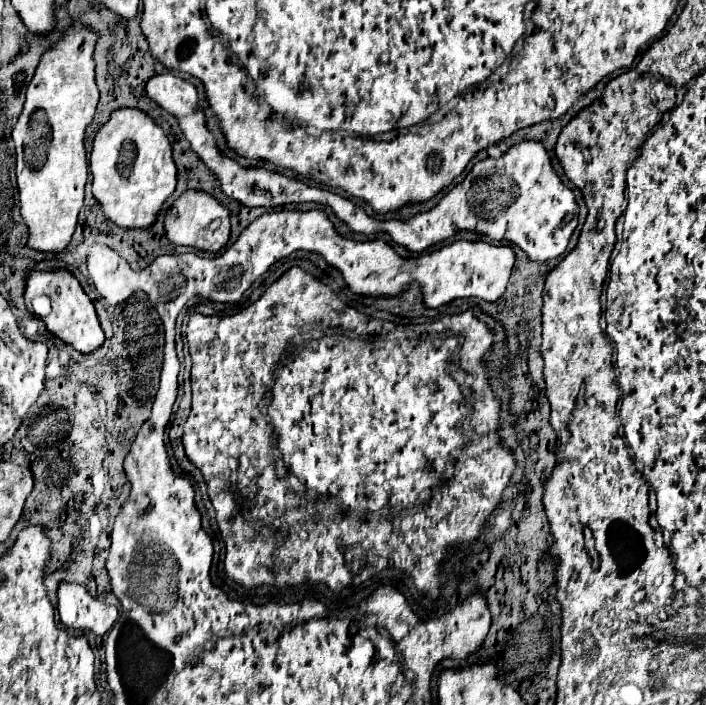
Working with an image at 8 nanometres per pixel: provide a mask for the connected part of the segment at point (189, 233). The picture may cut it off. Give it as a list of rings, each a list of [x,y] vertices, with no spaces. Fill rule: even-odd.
[[[186,190],[174,202],[174,206],[166,212],[164,230],[166,230],[166,238],[178,246],[192,246],[192,248],[198,248],[204,252],[218,252],[220,248],[226,246],[226,242],[230,238],[230,218],[228,218],[226,206],[222,206],[208,192]],[[214,220],[220,220],[220,224],[216,228],[212,228]]]

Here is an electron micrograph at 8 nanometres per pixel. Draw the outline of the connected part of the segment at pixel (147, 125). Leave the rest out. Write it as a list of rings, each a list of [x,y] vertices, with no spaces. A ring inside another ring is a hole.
[[[118,108],[110,114],[108,122],[96,132],[90,156],[92,170],[92,194],[104,208],[104,216],[122,228],[148,228],[164,200],[176,188],[176,166],[172,160],[172,148],[166,134],[154,124],[154,120],[138,108]]]

